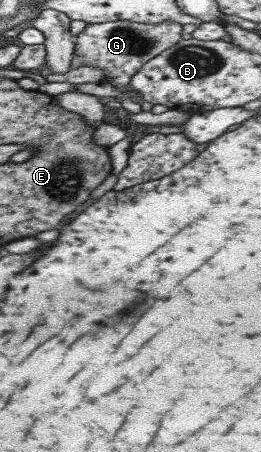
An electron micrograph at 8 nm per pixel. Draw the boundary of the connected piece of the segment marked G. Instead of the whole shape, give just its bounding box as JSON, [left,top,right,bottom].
[70,20,181,92]

